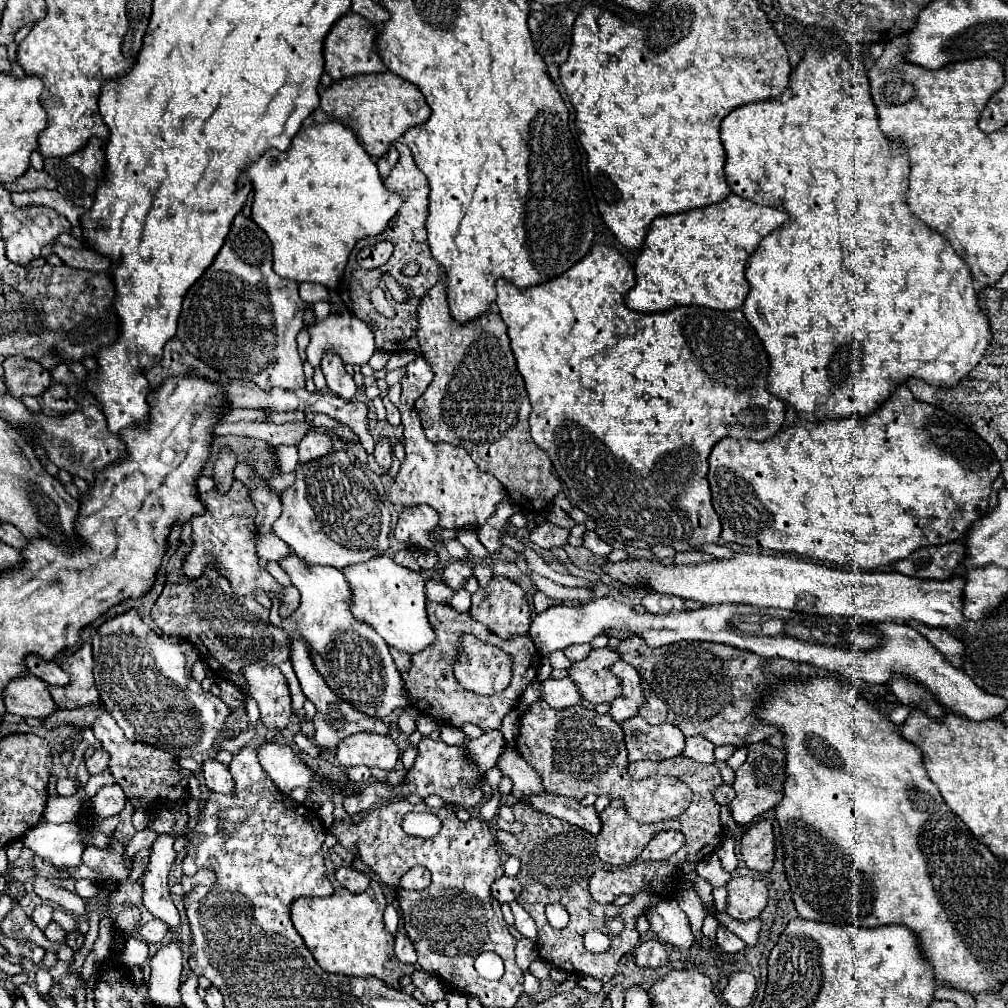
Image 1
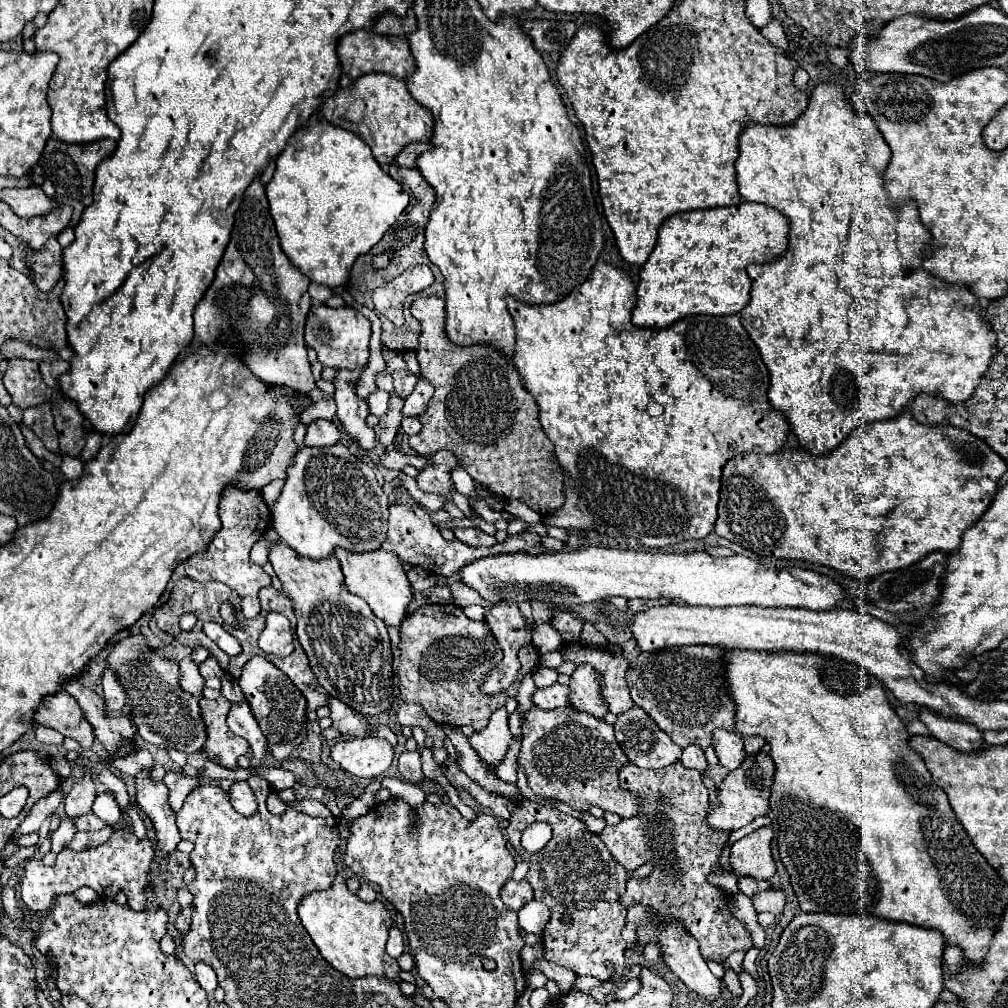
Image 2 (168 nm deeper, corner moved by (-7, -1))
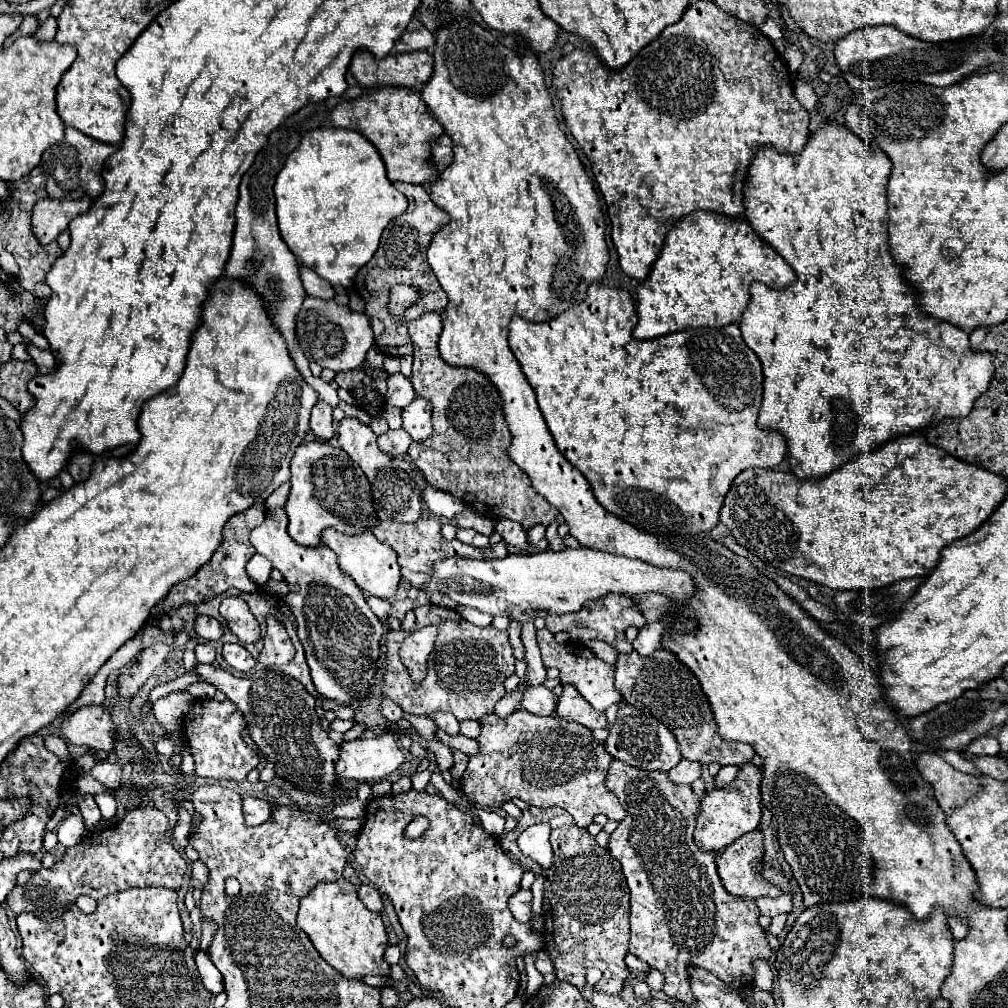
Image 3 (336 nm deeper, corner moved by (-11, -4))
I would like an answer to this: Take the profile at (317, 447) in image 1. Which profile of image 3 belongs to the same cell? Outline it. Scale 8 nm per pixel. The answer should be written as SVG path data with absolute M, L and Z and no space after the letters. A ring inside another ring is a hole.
M317 401L317 405L311 411L311 431L321 441L329 441L333 437L333 409L325 401Z

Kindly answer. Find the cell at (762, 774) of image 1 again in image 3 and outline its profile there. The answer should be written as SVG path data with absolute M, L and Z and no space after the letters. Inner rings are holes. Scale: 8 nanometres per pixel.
M741 765L737 777L721 789L711 789L705 793L701 801L701 811L695 817L695 833L693 841L701 851L713 851L719 853L727 845L731 845L741 835L757 829L761 819L761 771L755 765Z

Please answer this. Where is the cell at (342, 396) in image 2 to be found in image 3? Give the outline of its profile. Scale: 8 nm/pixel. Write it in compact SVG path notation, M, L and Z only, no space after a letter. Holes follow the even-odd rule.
M345 417L339 423L337 439L341 449L363 469L371 483L371 497L375 503L375 515L379 521L401 521L401 523L415 523L421 519L421 489L419 485L411 479L409 473L397 469L393 465L393 457L387 453L381 453L377 449L377 435L357 419Z

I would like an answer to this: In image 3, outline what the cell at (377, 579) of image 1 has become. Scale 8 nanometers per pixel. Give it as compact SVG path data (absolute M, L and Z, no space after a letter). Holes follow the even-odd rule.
M325 529L321 533L321 541L337 553L339 557L339 565L341 569L353 577L353 581L365 589L367 593L387 599L391 595L397 593L397 585L401 581L401 573L399 573L399 565L397 565L397 553L393 547L381 543L379 539L375 539L375 535L371 531L363 531L361 535L341 535L335 529Z

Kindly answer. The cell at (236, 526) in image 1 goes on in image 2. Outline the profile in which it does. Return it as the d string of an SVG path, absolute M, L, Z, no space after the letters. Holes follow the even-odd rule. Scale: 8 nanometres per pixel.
M227 486L221 494L219 502L219 516L221 516L221 530L215 534L215 538L209 542L207 550L201 554L193 554L185 560L185 574L191 580L199 580L199 574L209 574L211 580L227 584L231 590L235 590L243 604L243 616L245 618L257 618L259 598L257 592L261 588L271 586L271 576L265 574L265 570L251 562L249 550L251 546L267 532L267 524L261 524L261 520L269 520L269 508L263 502L259 490L239 490L239 486Z

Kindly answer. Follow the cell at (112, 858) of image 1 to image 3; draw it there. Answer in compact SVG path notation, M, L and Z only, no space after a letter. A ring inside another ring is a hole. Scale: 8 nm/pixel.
M145 805L145 809L131 811L115 827L87 833L77 845L67 847L61 861L33 873L27 885L17 885L7 895L7 905L13 913L25 911L43 921L53 921L63 915L63 909L73 905L79 895L89 895L99 901L105 895L131 887L179 889L187 873L187 863L171 845L167 829L169 821L159 809Z

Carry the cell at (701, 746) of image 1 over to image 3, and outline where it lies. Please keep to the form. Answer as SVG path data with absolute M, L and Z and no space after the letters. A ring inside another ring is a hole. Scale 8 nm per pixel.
M681 759L667 775L669 775L669 779L671 779L673 783L679 783L679 785L691 785L695 779L701 777L701 763Z

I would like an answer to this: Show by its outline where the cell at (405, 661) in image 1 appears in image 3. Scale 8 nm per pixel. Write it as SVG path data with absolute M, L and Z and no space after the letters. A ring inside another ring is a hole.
M367 595L367 597L365 597L365 601L371 605L371 611L373 611L377 617L381 617L381 619L385 619L385 617L387 617L389 601L385 601L385 599L377 599L377 597L373 597L373 595Z

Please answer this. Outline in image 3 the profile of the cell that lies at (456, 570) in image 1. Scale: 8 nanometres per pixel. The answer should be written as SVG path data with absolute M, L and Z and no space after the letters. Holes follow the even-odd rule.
M579 547L563 551L549 549L535 555L515 553L493 561L449 557L433 565L429 581L421 585L421 589L427 593L445 593L455 603L475 607L483 613L511 617L537 609L547 613L577 613L585 601L593 601L607 593L657 591L675 601L685 601L693 595L693 581L685 571L661 569L639 559Z

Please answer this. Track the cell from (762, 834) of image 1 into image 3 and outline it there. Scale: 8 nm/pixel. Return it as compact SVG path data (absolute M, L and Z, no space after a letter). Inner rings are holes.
M751 831L745 837L739 837L733 845L725 847L717 857L717 873L721 877L723 887L735 897L759 899L759 897L779 897L781 891L767 881L761 881L761 857L763 857L763 835L759 831Z

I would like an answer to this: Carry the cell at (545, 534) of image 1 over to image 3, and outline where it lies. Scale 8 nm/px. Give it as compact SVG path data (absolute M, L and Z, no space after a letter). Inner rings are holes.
M421 519L417 523L395 523L395 521L383 521L375 527L373 535L383 541L383 543L389 543L397 555L399 555L399 565L403 569L409 569L409 571L421 571L421 573L429 573L429 565L433 565L433 561L441 561L445 557L469 557L469 559L503 559L507 557L507 543L501 541L497 545L489 545L485 549L475 549L475 547L469 547L457 539L453 541L447 541L443 535L441 535L441 523L437 519Z

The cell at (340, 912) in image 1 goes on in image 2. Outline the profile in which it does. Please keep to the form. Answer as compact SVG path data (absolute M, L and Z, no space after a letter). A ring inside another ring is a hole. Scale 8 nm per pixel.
M341 876L335 878L333 886L325 892L313 892L299 904L299 918L315 942L321 956L341 974L349 978L361 976L387 976L401 982L401 966L395 958L385 952L387 932L393 924L387 906L381 900L363 902L351 894Z

